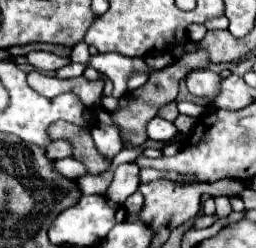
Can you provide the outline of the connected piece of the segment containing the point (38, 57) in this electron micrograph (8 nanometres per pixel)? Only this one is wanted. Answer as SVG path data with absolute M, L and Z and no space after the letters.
M30 52L26 58L36 70L48 70L48 72L62 68L66 64L72 64L70 58L58 56L58 54L52 54L52 52Z

